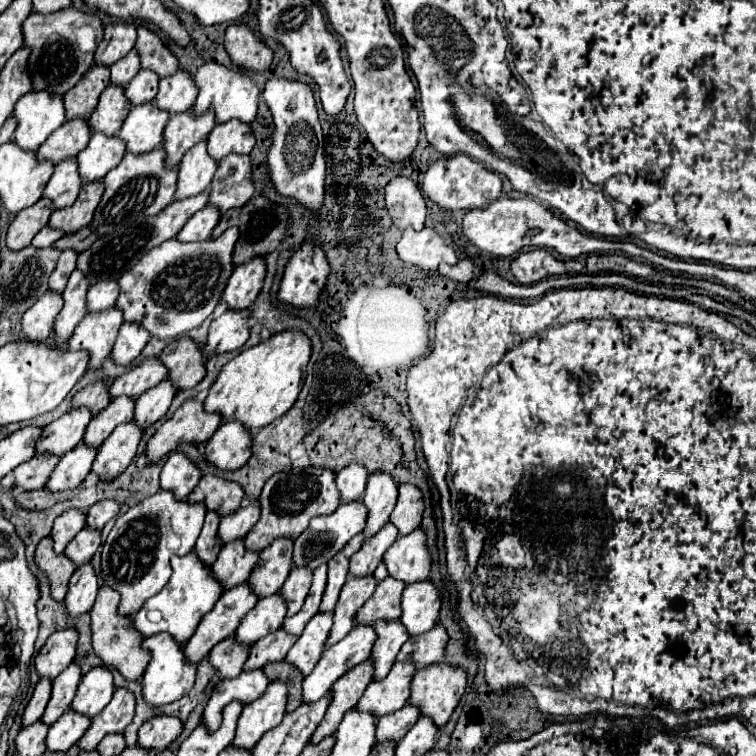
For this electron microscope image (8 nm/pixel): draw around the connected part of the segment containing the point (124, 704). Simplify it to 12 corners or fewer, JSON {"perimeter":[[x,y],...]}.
{"perimeter":[[118,688],[80,738],[94,750],[106,734],[124,732],[134,718],[134,694]]}

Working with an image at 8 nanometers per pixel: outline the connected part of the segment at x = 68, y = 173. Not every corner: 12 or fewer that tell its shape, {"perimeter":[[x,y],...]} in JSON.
{"perimeter":[[68,158],[44,188],[54,208],[74,204],[82,178],[78,160]]}

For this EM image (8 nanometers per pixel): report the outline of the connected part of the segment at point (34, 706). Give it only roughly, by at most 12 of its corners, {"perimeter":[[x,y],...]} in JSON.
{"perimeter":[[52,680],[36,684],[24,716],[24,726],[42,718],[50,700]]}

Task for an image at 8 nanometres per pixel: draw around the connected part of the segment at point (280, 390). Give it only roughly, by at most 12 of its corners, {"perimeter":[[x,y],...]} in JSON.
{"perimeter":[[282,330],[222,368],[206,412],[248,430],[288,412],[310,338]]}

